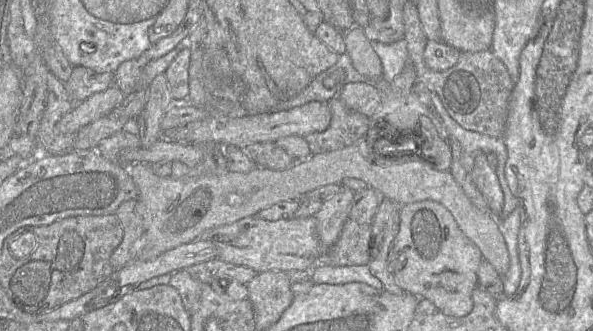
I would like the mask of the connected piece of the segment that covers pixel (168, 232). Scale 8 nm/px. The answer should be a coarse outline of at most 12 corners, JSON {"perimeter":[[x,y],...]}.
{"perimeter":[[348,147],[178,180],[131,165],[136,260],[357,178],[401,206],[442,204],[501,277],[499,220],[424,159],[386,167]]}

